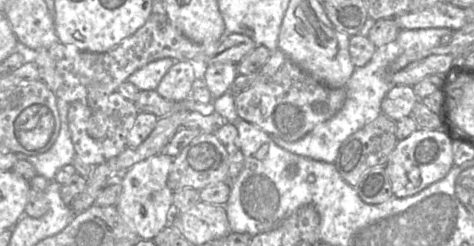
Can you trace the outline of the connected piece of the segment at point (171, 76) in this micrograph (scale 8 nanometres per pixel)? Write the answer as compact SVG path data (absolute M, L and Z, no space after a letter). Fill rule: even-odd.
M175 62L160 81L156 88L157 93L168 101L186 100L191 93L194 80L201 73L201 69L201 66L192 62Z

